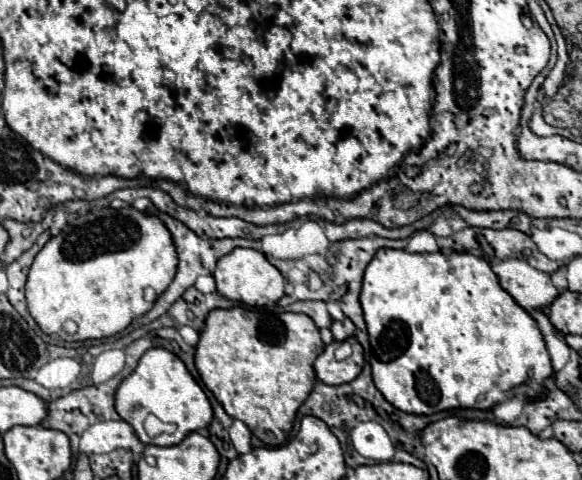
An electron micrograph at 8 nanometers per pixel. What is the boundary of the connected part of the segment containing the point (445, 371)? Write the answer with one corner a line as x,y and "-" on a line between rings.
379,249
373,257
373,261
367,265
365,269
365,277
363,277
363,289
361,289
361,307
365,313
365,323
367,323
367,331
369,331
369,341
373,347
373,355
371,355
371,367
373,367
373,381
377,385
377,389
383,393
383,397
397,409
405,411
405,413
417,413
417,415
431,415
431,413
439,413
445,409
457,409
457,407
467,407
467,409
489,409
501,401
505,401
511,395
515,395
517,391
513,391
513,387
527,383
527,391
521,391
521,395
527,397
535,397
535,393
543,393
543,379
553,375
553,367
551,367
551,359
549,359
549,351
545,347
543,335
535,323
535,319
515,303
515,299
501,289
497,275
491,271
489,263
483,257
475,257
469,251
453,251
453,253
407,253
401,249

